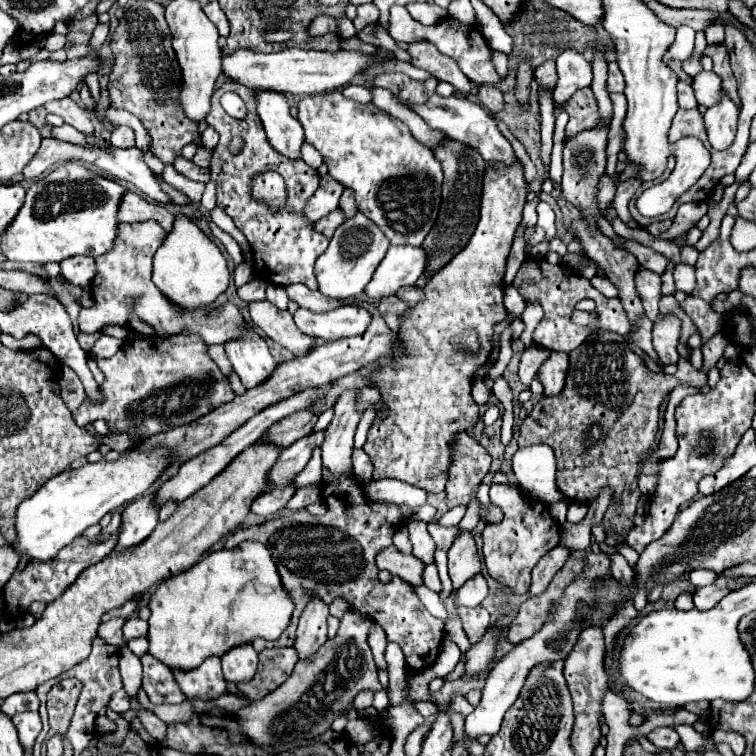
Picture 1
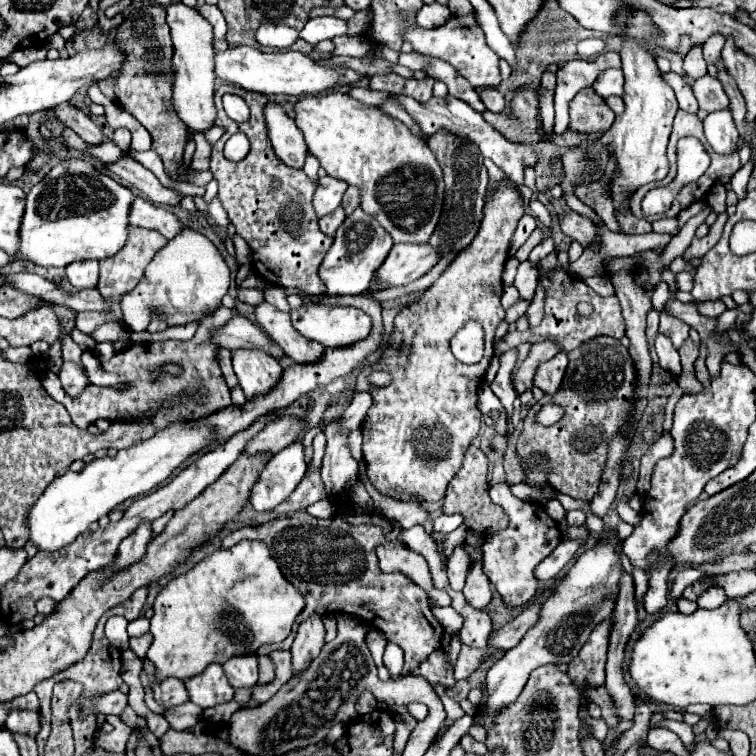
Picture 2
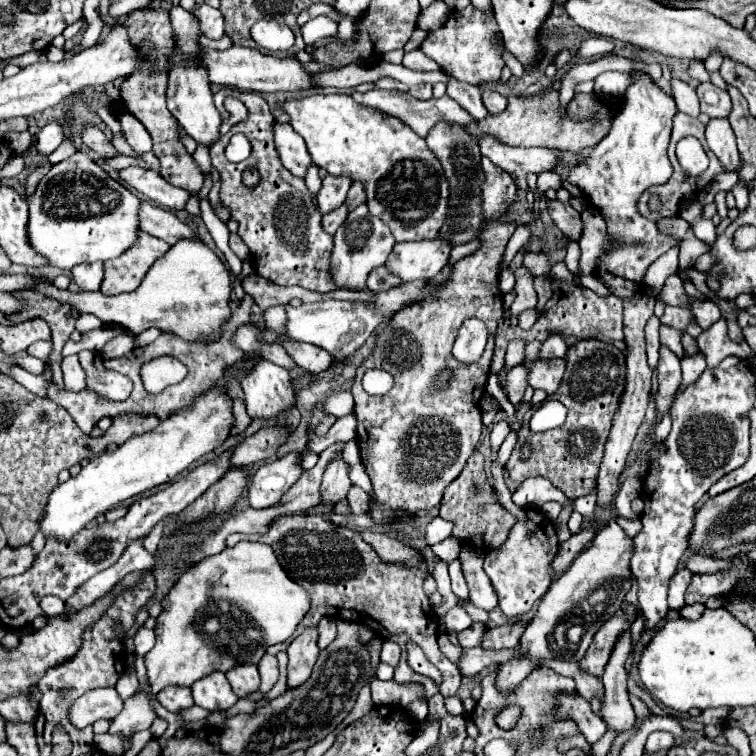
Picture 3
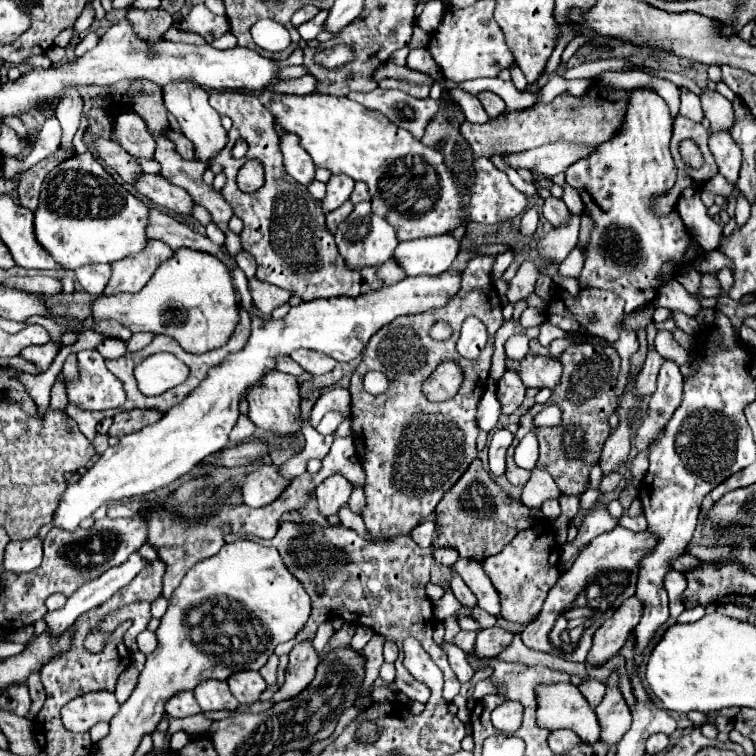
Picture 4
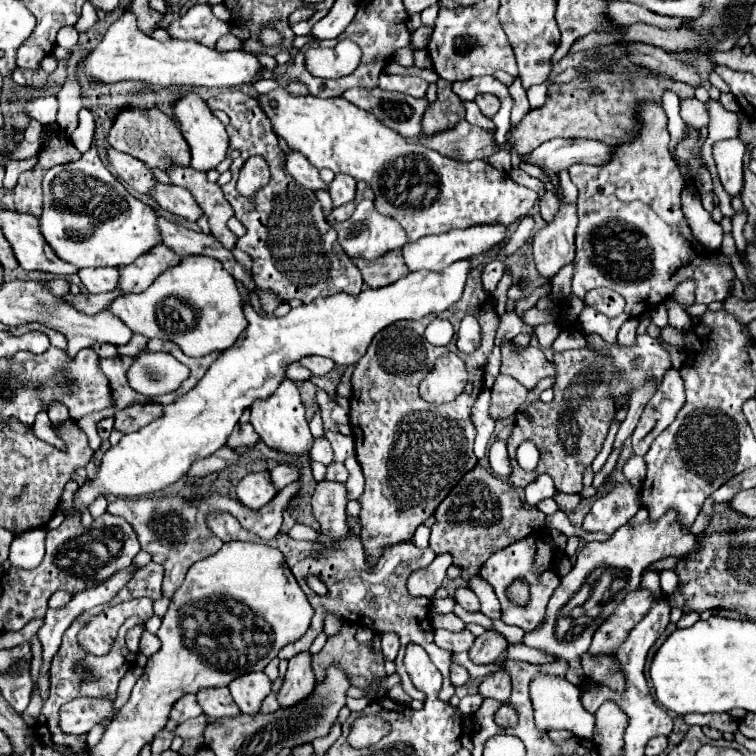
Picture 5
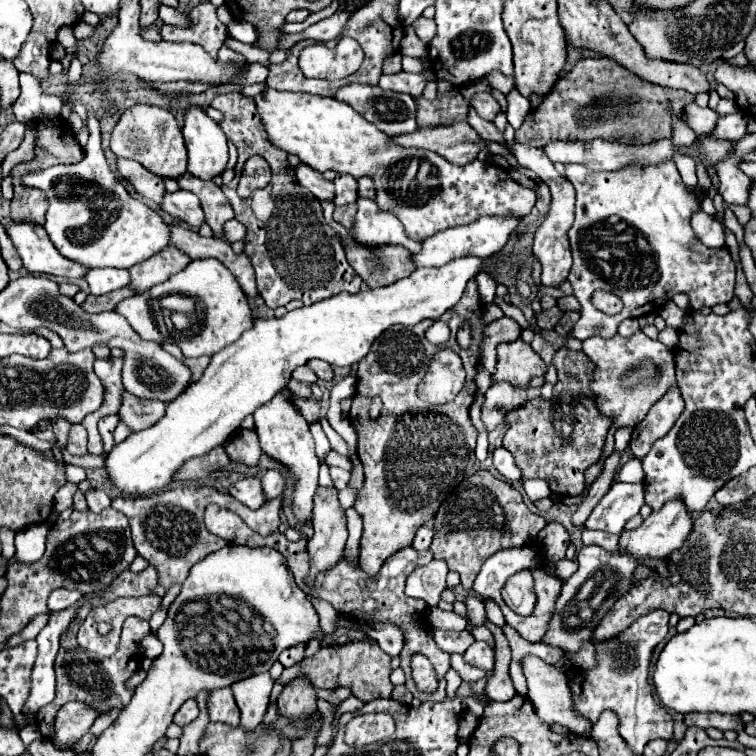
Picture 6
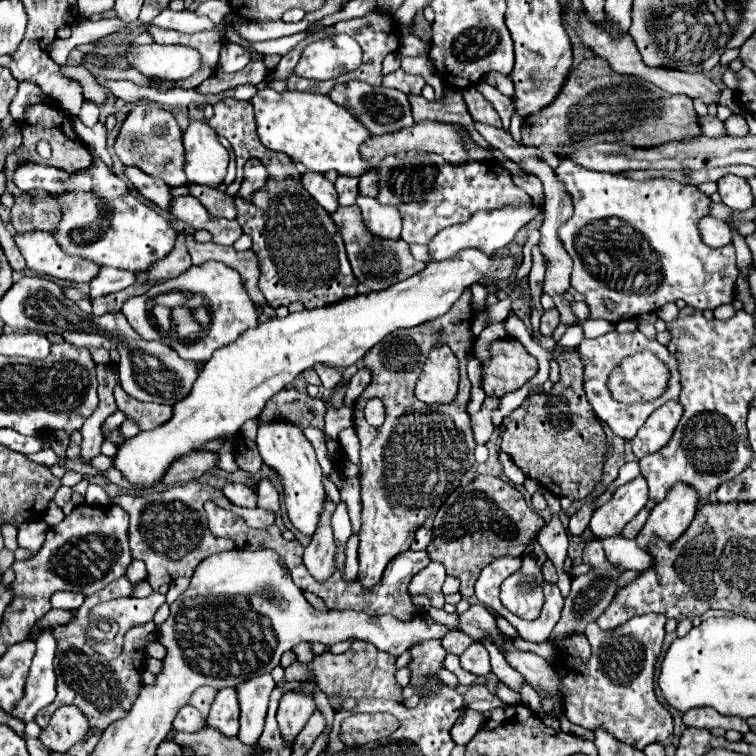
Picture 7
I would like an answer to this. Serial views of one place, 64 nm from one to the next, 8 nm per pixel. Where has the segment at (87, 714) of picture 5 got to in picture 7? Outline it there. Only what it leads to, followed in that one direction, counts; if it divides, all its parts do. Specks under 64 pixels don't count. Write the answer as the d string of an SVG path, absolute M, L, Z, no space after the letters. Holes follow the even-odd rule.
M60 706L48 726L40 732L40 742L52 752L66 752L76 742L84 740L88 730L88 718L74 706Z

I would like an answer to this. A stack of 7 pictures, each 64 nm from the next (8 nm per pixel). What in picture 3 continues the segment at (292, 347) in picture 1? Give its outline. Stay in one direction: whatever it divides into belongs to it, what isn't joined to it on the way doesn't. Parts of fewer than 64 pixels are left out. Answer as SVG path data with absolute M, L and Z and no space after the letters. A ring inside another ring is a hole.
M274 306L264 312L264 318L266 318L266 328L282 330L286 324L286 310L284 310L284 306ZM282 342L288 356L306 372L310 374L320 374L324 370L328 370L334 364L334 358L328 356L328 352L324 352L322 348L316 348L312 344L300 344L300 342Z

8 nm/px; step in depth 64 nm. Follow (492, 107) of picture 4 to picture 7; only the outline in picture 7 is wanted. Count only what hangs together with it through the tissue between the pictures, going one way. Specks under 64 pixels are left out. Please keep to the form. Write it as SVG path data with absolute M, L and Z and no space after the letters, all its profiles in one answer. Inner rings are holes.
M464 88L464 102L468 104L468 112L472 114L474 122L482 122L488 126L496 126L502 128L500 118L496 116L496 110L492 110L492 106L484 100L484 96L476 90L476 88Z

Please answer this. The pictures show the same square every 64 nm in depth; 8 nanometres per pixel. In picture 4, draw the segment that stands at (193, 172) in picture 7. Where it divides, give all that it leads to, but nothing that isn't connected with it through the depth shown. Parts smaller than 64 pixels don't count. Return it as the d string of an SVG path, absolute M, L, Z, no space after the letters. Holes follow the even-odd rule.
M192 82L168 84L162 92L164 92L164 104L166 104L168 112L174 114L174 118L180 124L182 134L194 144L194 152L196 152L194 160L208 164L212 160L212 156L218 156L218 152L222 152L222 148L228 142L226 130L220 124L218 112L208 104L208 92Z

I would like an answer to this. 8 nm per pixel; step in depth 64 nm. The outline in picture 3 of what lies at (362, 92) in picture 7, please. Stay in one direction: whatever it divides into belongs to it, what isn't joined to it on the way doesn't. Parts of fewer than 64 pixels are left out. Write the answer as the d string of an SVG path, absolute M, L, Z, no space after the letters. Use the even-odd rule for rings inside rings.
M370 90L366 94L360 94L360 92L352 92L352 98L362 104L362 106L368 106L368 108L376 108L388 116L394 116L398 118L402 124L406 124L408 128L412 128L418 136L426 136L428 130L438 122L438 120L446 120L450 124L460 124L460 126L466 126L470 122L474 122L474 118L464 112L464 108L460 108L460 104L456 104L456 100L448 98L448 96L442 96L442 98L430 98L426 102L422 100L416 100L414 96L408 96L406 92L400 92L400 90Z

